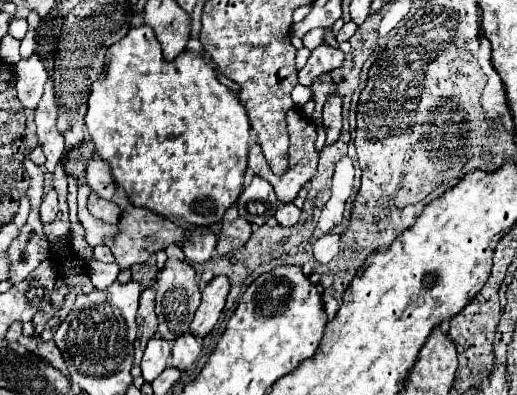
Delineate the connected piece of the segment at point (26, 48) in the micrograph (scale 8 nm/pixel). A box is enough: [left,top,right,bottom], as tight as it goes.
[20,31,37,59]

